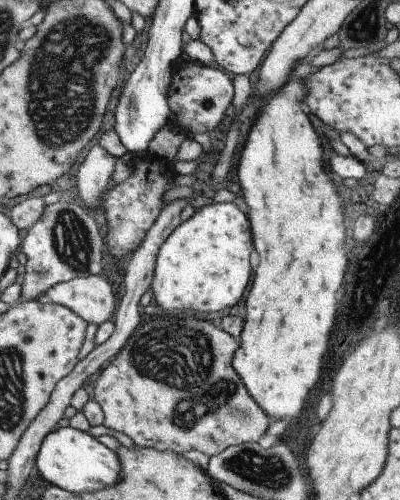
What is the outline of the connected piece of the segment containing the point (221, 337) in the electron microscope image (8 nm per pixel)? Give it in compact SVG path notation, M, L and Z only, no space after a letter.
M169 317L143 321L125 349L95 379L95 401L105 409L105 427L125 433L141 447L177 451L179 455L197 449L211 457L229 451L229 447L255 443L265 433L271 417L253 401L245 379L233 367L239 347L239 341L229 331L203 319Z

